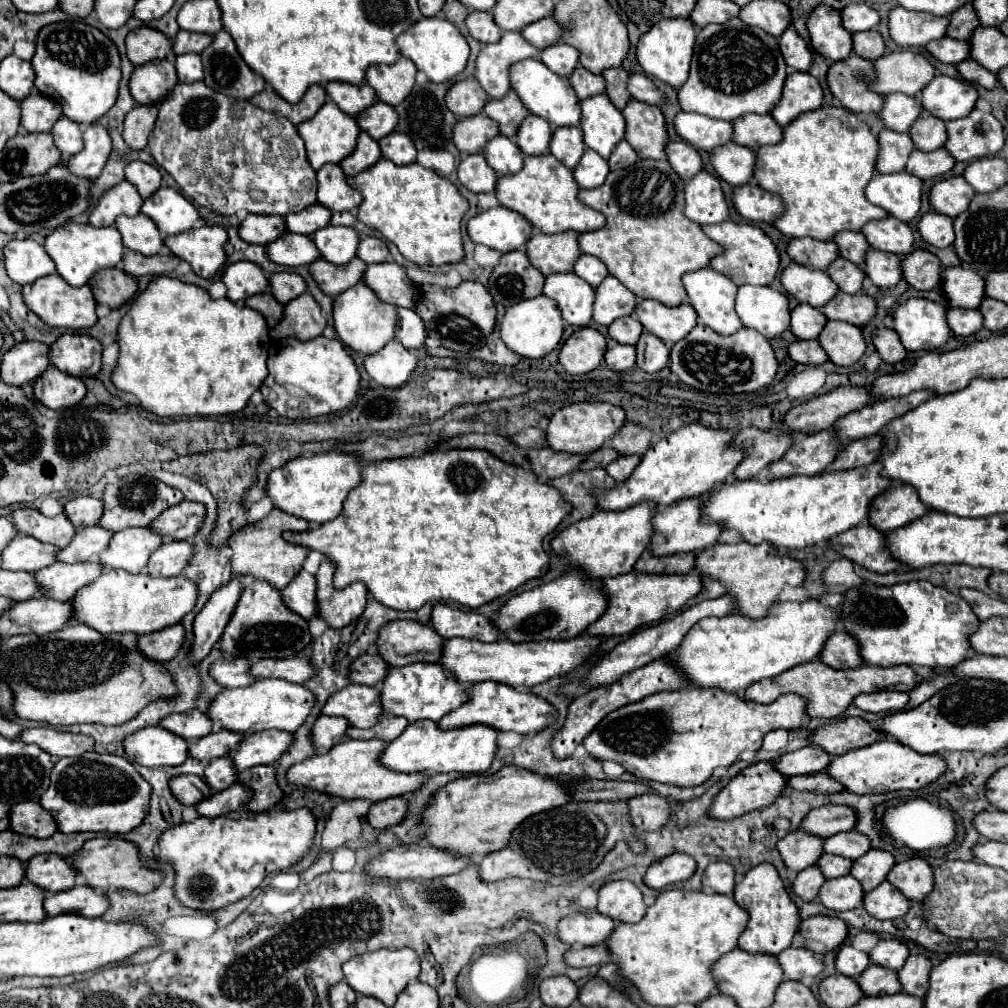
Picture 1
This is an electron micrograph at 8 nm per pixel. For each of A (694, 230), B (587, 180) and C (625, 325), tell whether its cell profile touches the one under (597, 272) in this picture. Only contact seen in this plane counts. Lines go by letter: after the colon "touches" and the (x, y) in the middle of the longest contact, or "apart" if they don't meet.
A: touches (599, 260)
B: apart
C: apart

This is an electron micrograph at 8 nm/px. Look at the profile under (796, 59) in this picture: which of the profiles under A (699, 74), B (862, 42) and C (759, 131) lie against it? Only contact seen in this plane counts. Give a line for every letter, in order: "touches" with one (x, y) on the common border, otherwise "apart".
A: touches (781, 54)
B: apart
C: apart

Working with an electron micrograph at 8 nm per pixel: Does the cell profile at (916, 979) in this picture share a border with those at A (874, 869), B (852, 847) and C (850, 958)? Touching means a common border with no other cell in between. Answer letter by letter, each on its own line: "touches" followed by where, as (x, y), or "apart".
A: apart
B: apart
C: apart

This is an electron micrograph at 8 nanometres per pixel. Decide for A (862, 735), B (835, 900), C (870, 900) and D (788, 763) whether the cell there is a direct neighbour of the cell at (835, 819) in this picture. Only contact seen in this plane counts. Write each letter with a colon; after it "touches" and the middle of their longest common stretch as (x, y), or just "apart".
A: apart
B: apart
C: apart
D: apart

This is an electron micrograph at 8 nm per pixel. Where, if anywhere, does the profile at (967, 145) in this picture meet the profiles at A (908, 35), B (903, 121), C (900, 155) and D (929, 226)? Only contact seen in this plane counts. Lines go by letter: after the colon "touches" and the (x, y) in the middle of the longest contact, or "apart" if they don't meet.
A: apart
B: apart
C: apart
D: apart

